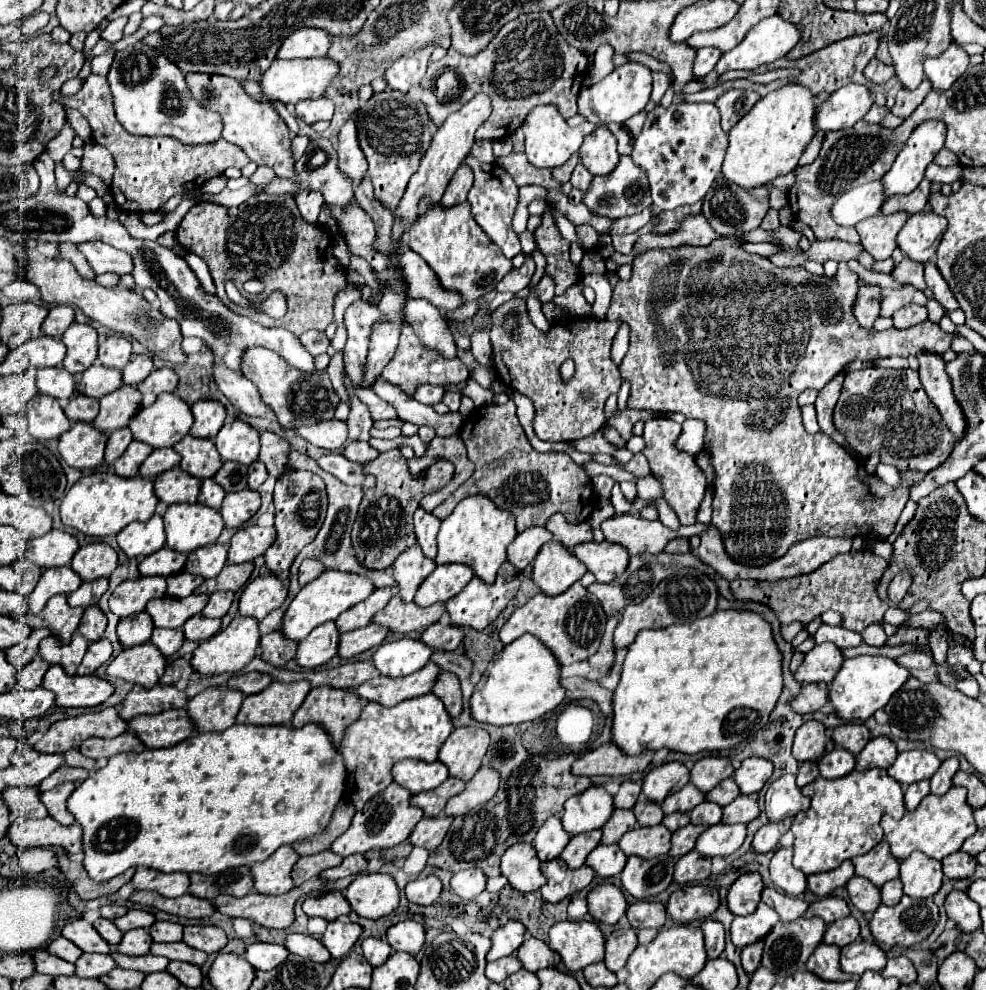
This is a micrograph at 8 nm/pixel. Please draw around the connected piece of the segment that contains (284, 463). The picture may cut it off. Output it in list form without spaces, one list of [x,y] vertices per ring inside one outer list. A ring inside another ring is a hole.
[[[262,429],[260,431],[260,461],[268,467],[268,473],[272,477],[278,477],[282,475],[286,469],[288,469],[288,441],[284,441],[282,437],[278,437],[276,433],[272,431],[266,431]]]

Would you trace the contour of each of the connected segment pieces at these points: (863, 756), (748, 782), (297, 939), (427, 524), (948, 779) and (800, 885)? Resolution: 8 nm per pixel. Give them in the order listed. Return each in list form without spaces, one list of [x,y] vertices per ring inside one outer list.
[[[874,737],[856,755],[856,771],[866,771],[872,767],[888,769],[894,763],[896,755],[898,755],[896,745],[888,737]]]
[[[750,757],[746,761],[742,761],[740,769],[736,769],[734,773],[734,781],[738,783],[740,791],[750,795],[750,793],[758,793],[764,783],[770,779],[772,775],[772,763],[760,757]]]
[[[292,933],[292,935],[286,937],[284,945],[288,947],[290,953],[296,953],[302,959],[310,959],[314,963],[326,963],[330,959],[330,951],[322,945],[320,939],[316,939],[312,935]]]
[[[420,507],[414,513],[414,531],[416,539],[424,551],[426,557],[434,559],[436,557],[436,535],[438,535],[440,519],[428,511],[422,511]]]
[[[950,757],[950,759],[942,761],[938,771],[930,779],[932,793],[934,795],[944,795],[952,787],[952,777],[954,777],[956,771],[958,771],[958,759],[956,757]]]
[[[780,847],[770,861],[770,877],[776,887],[788,895],[800,895],[806,889],[806,875],[792,865],[792,847]]]

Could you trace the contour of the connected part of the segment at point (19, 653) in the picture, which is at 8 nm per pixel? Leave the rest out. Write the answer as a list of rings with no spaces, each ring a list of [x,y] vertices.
[[[44,627],[42,629],[34,629],[28,639],[24,639],[22,643],[18,643],[18,645],[14,645],[14,647],[4,651],[6,653],[6,661],[10,665],[14,665],[16,669],[22,669],[26,663],[30,663],[38,655],[38,643],[42,639],[46,639],[48,635],[50,635],[50,631],[46,631]]]

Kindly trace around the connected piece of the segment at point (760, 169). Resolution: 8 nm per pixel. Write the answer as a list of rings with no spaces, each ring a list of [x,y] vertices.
[[[786,83],[784,87],[762,97],[730,131],[722,175],[744,189],[750,189],[794,171],[806,145],[816,133],[814,111],[814,95],[808,87],[800,87],[800,83]]]

